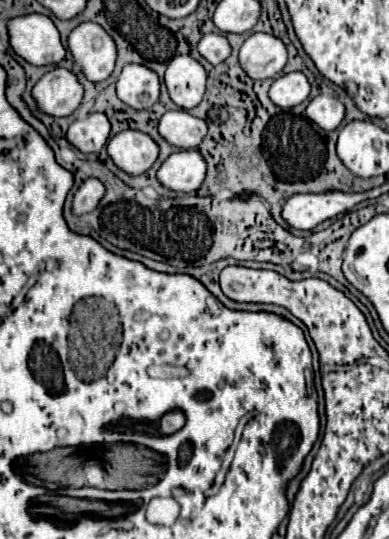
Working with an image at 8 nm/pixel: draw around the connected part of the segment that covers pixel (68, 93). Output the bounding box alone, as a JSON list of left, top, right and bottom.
[33,68,83,116]

